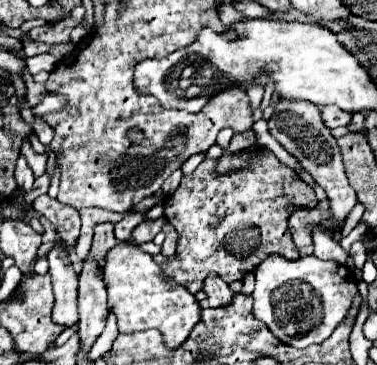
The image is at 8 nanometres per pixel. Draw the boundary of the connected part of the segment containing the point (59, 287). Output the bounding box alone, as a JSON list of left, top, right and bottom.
[49,247,77,327]

